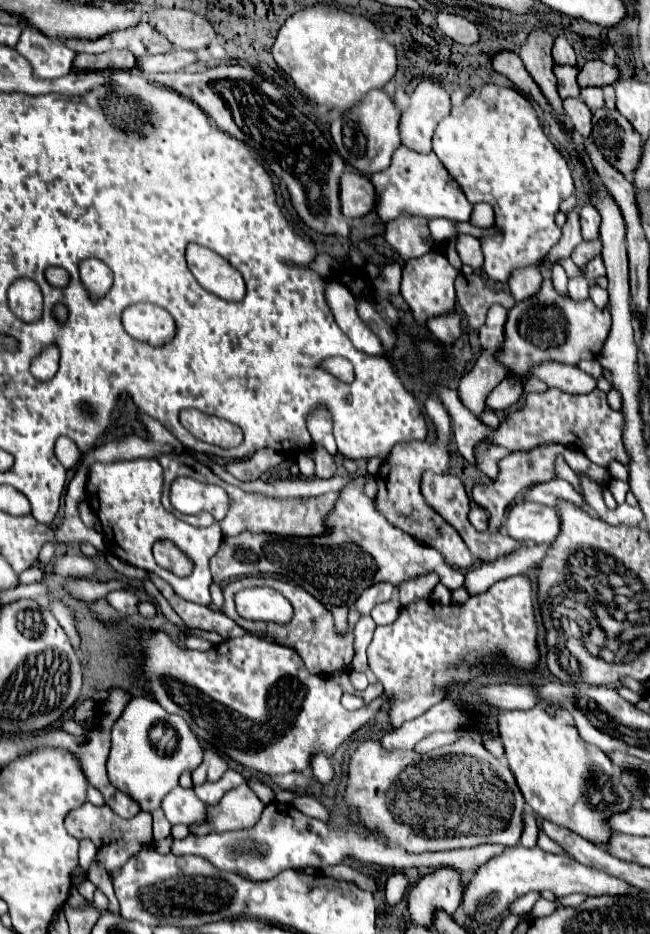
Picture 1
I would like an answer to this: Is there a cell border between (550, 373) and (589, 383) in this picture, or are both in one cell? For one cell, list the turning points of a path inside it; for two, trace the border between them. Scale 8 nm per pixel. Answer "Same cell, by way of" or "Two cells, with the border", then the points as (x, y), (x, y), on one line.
Same cell, by way of (576, 379)

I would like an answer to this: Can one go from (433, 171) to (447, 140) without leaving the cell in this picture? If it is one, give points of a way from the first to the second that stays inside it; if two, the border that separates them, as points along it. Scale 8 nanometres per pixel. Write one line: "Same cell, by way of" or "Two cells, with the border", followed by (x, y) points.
Two cells, with the border (433, 151), (436, 153), (438, 160), (444, 165), (444, 168), (448, 170), (452, 178), (460, 185), (468, 202), (473, 205)

